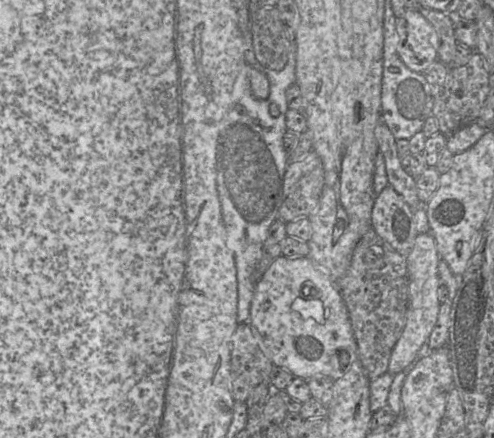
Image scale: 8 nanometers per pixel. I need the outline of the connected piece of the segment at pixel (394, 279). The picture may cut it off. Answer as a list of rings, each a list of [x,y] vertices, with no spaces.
[[[370,228],[356,244],[346,273],[335,280],[346,304],[357,352],[370,380],[388,371],[392,350],[406,324],[409,302],[409,280],[406,257]]]

